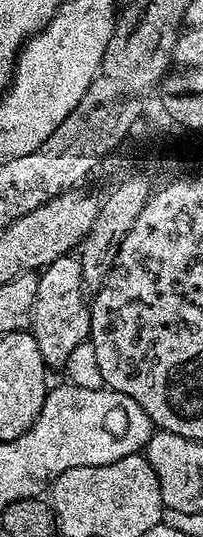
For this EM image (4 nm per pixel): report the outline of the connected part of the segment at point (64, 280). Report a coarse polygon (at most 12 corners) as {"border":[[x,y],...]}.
{"border":[[77,255],[41,270],[29,331],[50,370],[89,341]]}

